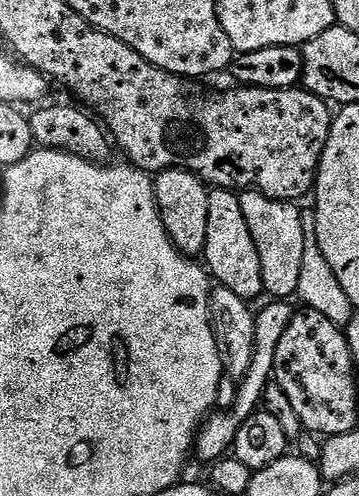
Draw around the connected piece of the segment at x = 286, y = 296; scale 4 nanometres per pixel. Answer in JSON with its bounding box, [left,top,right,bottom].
[238,190,305,301]

